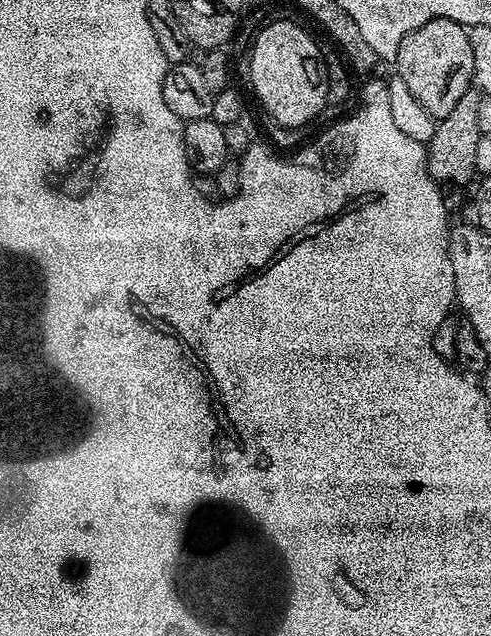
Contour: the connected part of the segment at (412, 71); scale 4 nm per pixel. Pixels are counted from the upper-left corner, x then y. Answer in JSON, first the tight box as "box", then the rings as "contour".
{"box":[394,18,475,120],"contour":[[[434,18],[429,24],[421,24],[397,48],[394,69],[399,69],[399,78],[411,98],[435,120],[449,116],[457,102],[472,89],[475,81],[473,68],[473,44],[469,44],[468,27],[448,18]]]}

